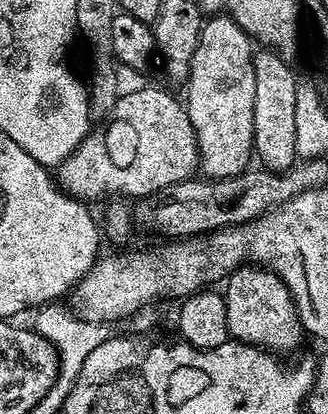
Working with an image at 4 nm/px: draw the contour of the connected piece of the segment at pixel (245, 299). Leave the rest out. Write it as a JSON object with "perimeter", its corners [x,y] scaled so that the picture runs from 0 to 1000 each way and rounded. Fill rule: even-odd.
{"perimeter":[[[747,635],[695,662],[677,698],[698,816],[784,833],[845,857],[890,853],[933,814],[896,722],[845,659],[777,635]]]}

